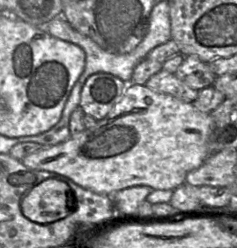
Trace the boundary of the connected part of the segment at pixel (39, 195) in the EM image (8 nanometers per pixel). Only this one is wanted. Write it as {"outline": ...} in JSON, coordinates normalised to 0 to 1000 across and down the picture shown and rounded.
{"outline":[[[236,722],[186,726],[93,798],[93,863],[160,903],[215,903],[274,879],[312,831],[295,754]]]}

